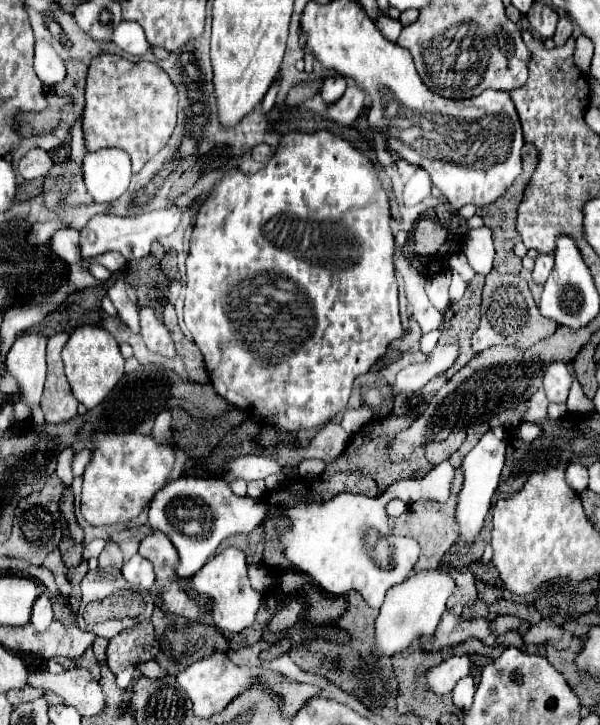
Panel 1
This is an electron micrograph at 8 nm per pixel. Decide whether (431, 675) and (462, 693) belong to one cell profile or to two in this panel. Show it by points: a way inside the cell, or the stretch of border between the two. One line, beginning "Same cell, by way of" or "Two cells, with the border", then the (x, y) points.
Two cells, with the border (450, 694), (453, 690), (453, 687), (455, 687), (459, 679), (462, 679), (463, 677), (466, 677), (467, 675), (471, 674)

